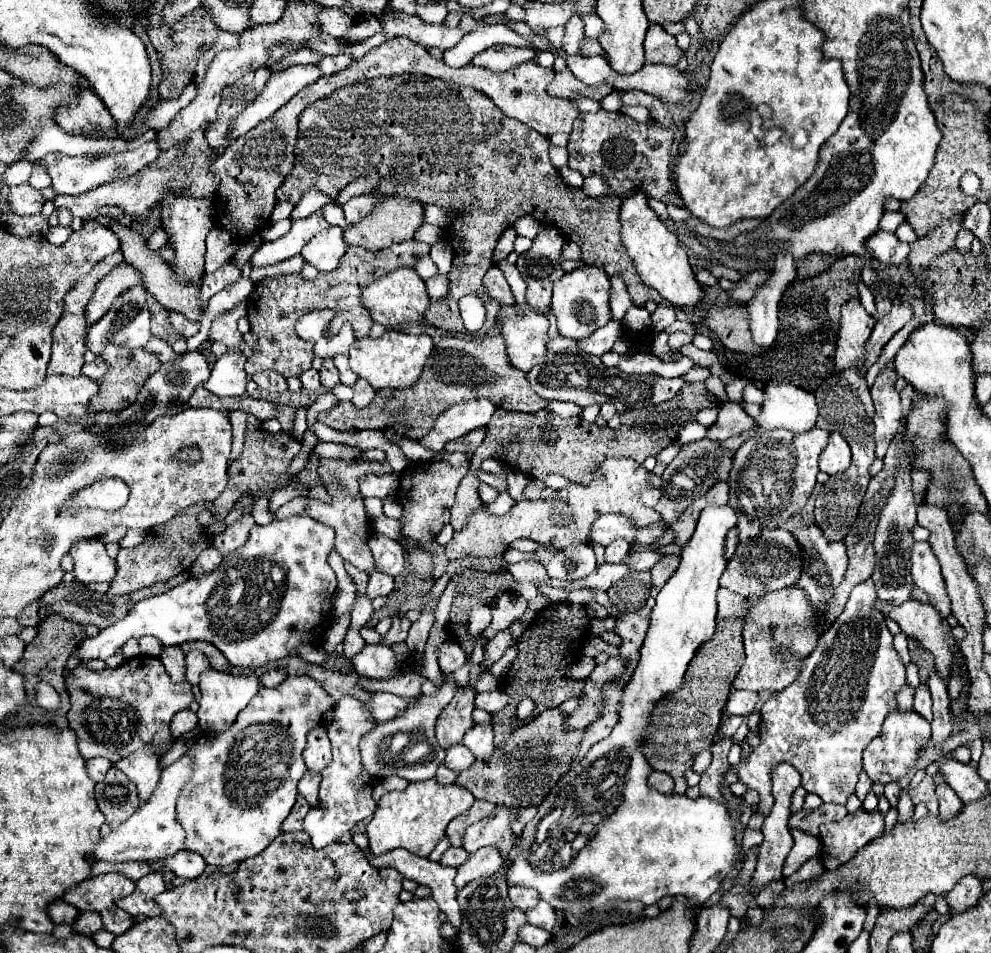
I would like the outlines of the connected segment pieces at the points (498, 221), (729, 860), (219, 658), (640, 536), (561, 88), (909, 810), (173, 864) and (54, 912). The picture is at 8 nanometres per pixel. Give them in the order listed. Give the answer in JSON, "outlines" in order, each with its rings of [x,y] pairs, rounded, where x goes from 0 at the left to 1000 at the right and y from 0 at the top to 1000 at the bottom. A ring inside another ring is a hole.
{"outlines":[[[[404,78],[394,82],[375,82],[369,86],[361,86],[355,90],[341,92],[331,103],[319,105],[303,120],[301,130],[301,147],[299,147],[299,172],[297,180],[289,185],[287,193],[279,199],[281,212],[295,212],[301,214],[305,204],[311,197],[321,197],[329,201],[335,210],[341,208],[341,201],[359,189],[367,178],[369,170],[383,180],[385,191],[379,197],[381,204],[390,206],[410,206],[428,214],[444,214],[452,225],[452,239],[458,239],[458,246],[450,246],[452,254],[458,260],[458,277],[454,283],[454,308],[452,313],[438,317],[438,325],[432,325],[430,336],[454,350],[468,350],[470,344],[464,334],[462,315],[470,308],[480,308],[490,321],[490,340],[484,350],[492,350],[503,336],[505,319],[488,308],[486,292],[490,283],[496,279],[496,267],[501,254],[505,252],[507,243],[515,239],[523,229],[535,225],[545,235],[559,237],[567,243],[569,250],[581,254],[587,260],[587,275],[595,279],[605,279],[614,285],[614,290],[626,288],[632,294],[634,306],[642,321],[650,321],[656,313],[662,319],[672,319],[666,308],[652,300],[640,277],[634,269],[632,260],[626,254],[626,239],[624,239],[624,222],[622,222],[622,208],[609,206],[589,206],[585,197],[573,197],[563,183],[563,178],[555,172],[553,166],[555,147],[545,143],[541,136],[535,136],[531,130],[509,122],[498,107],[488,101],[486,97],[462,90],[456,86],[446,86],[434,80],[418,80],[418,78]],[[369,141],[377,143],[379,151],[367,151],[365,145]],[[456,201],[456,212],[444,212]]],[[[714,531],[708,535],[706,544],[704,544],[704,552],[702,552],[702,558],[700,562],[696,565],[696,569],[690,573],[690,579],[688,579],[688,590],[686,590],[686,596],[680,600],[680,604],[668,615],[668,619],[664,621],[662,625],[662,636],[658,640],[658,648],[656,648],[656,659],[654,659],[654,665],[652,665],[652,672],[646,680],[646,695],[642,699],[642,705],[638,709],[638,718],[634,718],[634,726],[630,726],[630,739],[626,739],[626,753],[622,758],[622,764],[616,768],[614,774],[605,776],[605,781],[599,781],[595,787],[593,787],[593,793],[589,793],[589,800],[585,800],[581,806],[575,806],[563,821],[561,825],[557,827],[557,831],[549,837],[549,842],[543,846],[543,854],[529,867],[525,879],[523,879],[523,888],[525,888],[525,896],[521,900],[515,902],[515,909],[511,913],[511,925],[513,928],[521,928],[521,930],[529,930],[529,932],[539,932],[545,940],[545,944],[553,946],[559,955],[563,957],[569,957],[571,961],[589,961],[589,959],[595,959],[599,955],[607,955],[614,946],[620,946],[620,944],[644,944],[648,949],[660,949],[664,946],[666,942],[670,940],[692,940],[692,942],[700,942],[704,944],[706,949],[710,949],[729,928],[729,923],[733,921],[733,917],[745,907],[745,905],[751,905],[751,900],[757,896],[757,894],[749,894],[747,890],[743,890],[743,881],[741,881],[741,858],[737,856],[735,848],[723,839],[716,839],[716,837],[704,837],[704,839],[696,839],[694,835],[686,835],[686,833],[666,833],[662,831],[658,825],[654,825],[652,816],[654,812],[658,810],[658,804],[654,802],[654,797],[650,795],[648,791],[648,785],[646,781],[658,770],[658,747],[660,747],[660,741],[666,737],[666,732],[670,732],[672,728],[678,728],[682,726],[682,722],[688,720],[688,714],[690,714],[690,707],[692,707],[692,701],[698,693],[698,688],[702,686],[702,682],[706,680],[706,676],[714,674],[720,665],[720,651],[723,651],[723,621],[727,617],[727,604],[733,596],[733,588],[731,588],[731,565],[733,565],[733,558],[737,554],[743,552],[743,537],[737,533],[737,531]],[[587,879],[589,886],[585,892],[579,892],[579,884]]],[[[198,672],[198,674],[190,674],[190,676],[182,676],[182,682],[184,682],[184,684],[202,682],[202,684],[206,684],[206,686],[208,686],[214,701],[229,706],[232,703],[233,698],[231,697],[230,693],[228,693],[226,687],[211,674]]],[[[664,546],[652,554],[646,554],[642,560],[642,569],[644,571],[660,571],[662,567],[666,567],[670,562],[670,546]]],[[[569,73],[569,76],[563,76],[561,82],[553,88],[553,99],[555,101],[561,101],[561,103],[583,103],[583,101],[589,101],[589,103],[597,103],[597,105],[607,105],[612,99],[616,97],[614,90],[605,90],[603,94],[597,94],[595,90],[591,90],[589,86],[585,86],[581,80],[577,80],[575,73]]],[[[910,833],[908,842],[906,842],[906,863],[914,863],[916,858],[920,858],[920,854],[922,854],[920,839],[916,833]]],[[[182,892],[182,894],[178,894],[172,900],[157,902],[157,905],[151,905],[151,907],[153,907],[153,911],[172,913],[178,919],[190,921],[190,923],[192,921],[200,921],[206,915],[206,911],[208,911],[206,900],[200,894],[190,894],[190,892]]],[[[57,944],[57,946],[50,949],[50,953],[48,953],[48,961],[52,963],[54,970],[71,970],[71,972],[73,972],[79,959],[81,959],[79,953],[67,949],[65,944]]]]}

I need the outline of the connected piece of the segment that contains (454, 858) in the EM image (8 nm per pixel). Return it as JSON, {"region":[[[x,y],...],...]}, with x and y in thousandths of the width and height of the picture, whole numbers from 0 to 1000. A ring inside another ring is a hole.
{"region":[[[454,888],[448,896],[446,896],[446,907],[450,907],[450,909],[456,909],[456,911],[462,911],[462,909],[466,909],[468,905],[470,905],[470,900],[472,900],[472,894],[468,892],[468,890],[458,890],[458,888]]]}

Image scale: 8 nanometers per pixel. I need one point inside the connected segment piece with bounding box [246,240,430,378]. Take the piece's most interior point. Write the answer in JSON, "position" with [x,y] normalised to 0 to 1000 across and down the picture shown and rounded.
{"position":[279,318]}

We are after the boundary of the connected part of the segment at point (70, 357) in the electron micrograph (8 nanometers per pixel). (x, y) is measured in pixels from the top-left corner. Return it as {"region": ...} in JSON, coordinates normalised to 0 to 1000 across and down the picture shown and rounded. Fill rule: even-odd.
{"region":[[[115,264],[111,267],[109,271],[105,271],[103,275],[99,275],[91,288],[87,288],[83,294],[77,296],[77,300],[67,308],[65,313],[65,329],[63,334],[59,336],[57,344],[52,346],[52,376],[48,380],[48,392],[69,392],[69,395],[81,395],[81,386],[85,382],[85,369],[87,369],[87,334],[85,334],[85,327],[87,327],[87,321],[89,321],[89,315],[93,313],[95,308],[95,302],[97,298],[119,277],[123,277],[125,271],[123,271],[123,264]]]}

